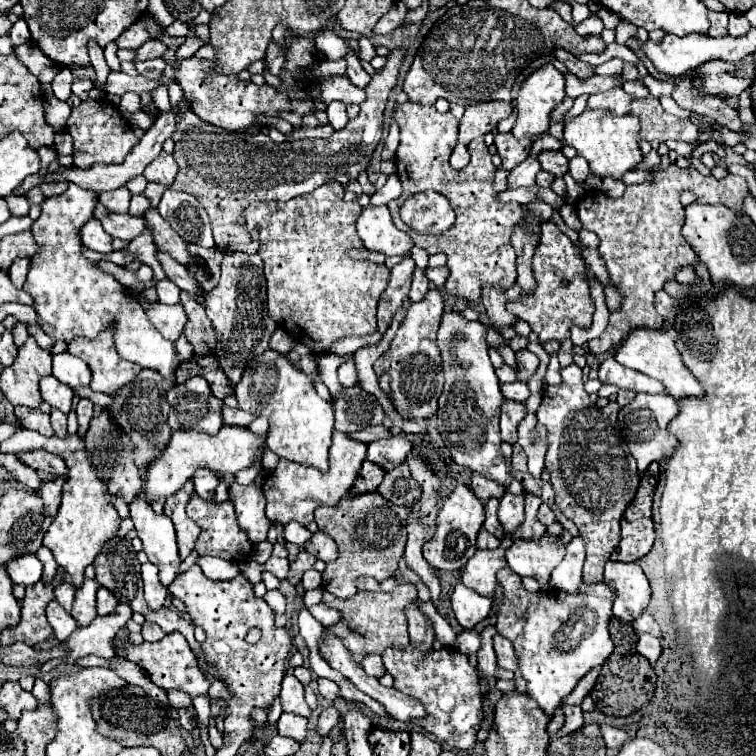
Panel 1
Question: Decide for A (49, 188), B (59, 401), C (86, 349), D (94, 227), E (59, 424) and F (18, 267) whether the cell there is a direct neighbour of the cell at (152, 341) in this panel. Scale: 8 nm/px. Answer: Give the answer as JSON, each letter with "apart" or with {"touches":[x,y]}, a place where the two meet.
{"A":{"touches":[60,193]},"B":"apart","C":{"touches":[114,344]},"D":{"touches":[81,228]},"E":"apart","F":{"touches":[26,274]}}

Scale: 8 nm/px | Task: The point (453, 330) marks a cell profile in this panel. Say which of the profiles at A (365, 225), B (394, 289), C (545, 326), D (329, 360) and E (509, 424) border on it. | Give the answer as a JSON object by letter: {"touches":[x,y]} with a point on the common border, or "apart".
{"A":"apart","B":"apart","C":"apart","D":"apart","E":{"touches":[498,421]}}

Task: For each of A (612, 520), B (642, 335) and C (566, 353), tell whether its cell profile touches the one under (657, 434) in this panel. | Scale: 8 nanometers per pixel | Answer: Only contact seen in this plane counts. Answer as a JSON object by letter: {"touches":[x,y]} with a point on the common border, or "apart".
{"A":{"touches":[626,443]},"B":{"touches":[671,396]},"C":"apart"}

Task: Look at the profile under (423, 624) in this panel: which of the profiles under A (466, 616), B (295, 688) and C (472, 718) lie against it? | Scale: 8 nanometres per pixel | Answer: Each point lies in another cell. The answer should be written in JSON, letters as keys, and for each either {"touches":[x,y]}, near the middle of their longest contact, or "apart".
{"A":"apart","B":"apart","C":{"touches":[419,649]}}

